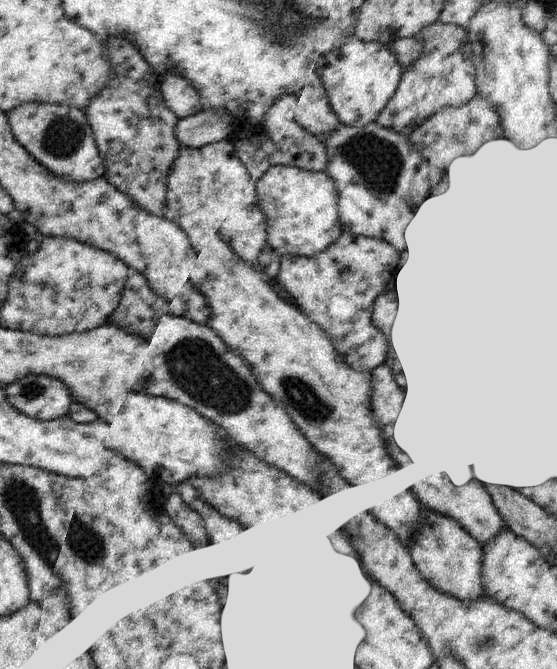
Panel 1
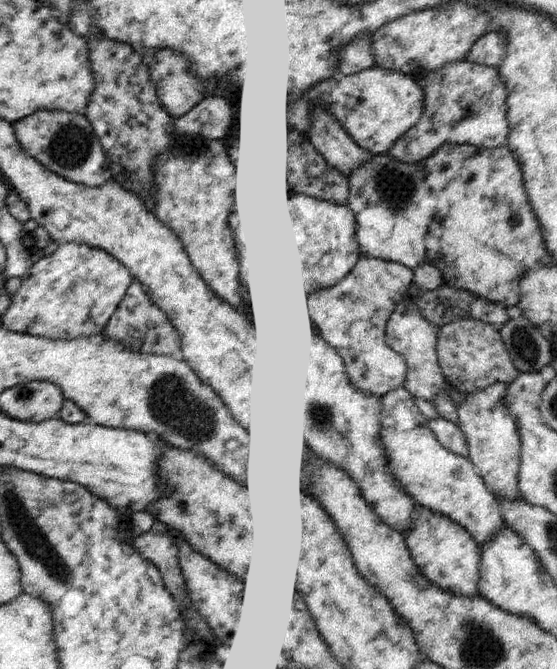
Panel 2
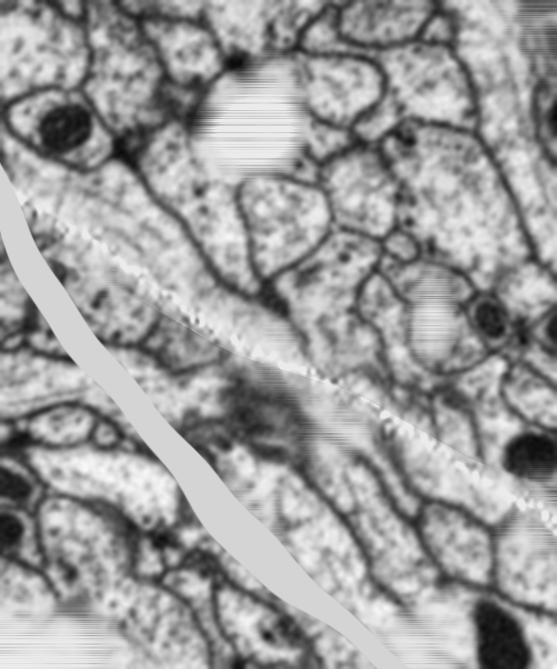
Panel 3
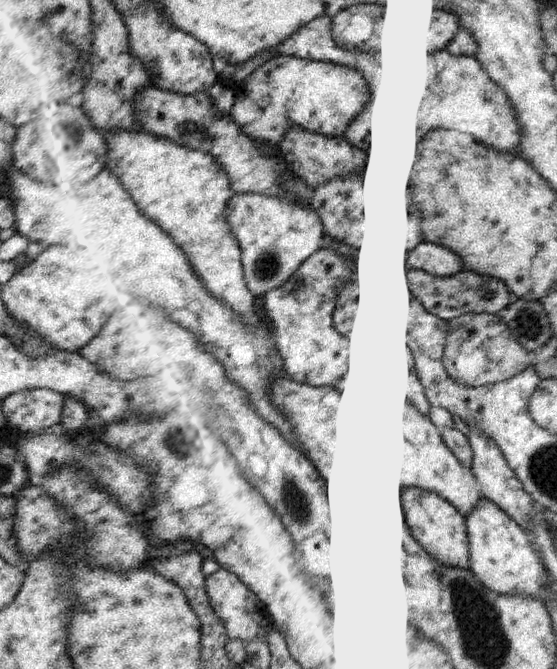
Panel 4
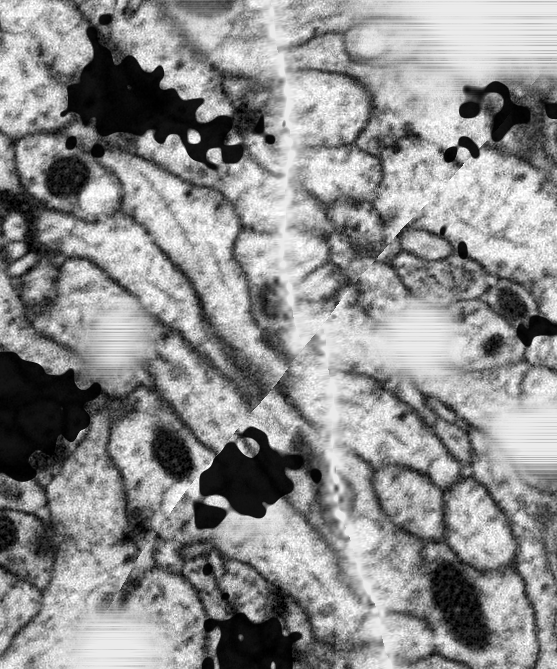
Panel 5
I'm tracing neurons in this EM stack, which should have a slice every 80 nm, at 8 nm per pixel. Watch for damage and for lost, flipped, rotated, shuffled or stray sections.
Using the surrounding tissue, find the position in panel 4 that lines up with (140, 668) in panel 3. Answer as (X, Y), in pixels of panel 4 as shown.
(120, 647)

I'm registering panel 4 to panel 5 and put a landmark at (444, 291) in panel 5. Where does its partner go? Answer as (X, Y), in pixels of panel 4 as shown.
(458, 306)

